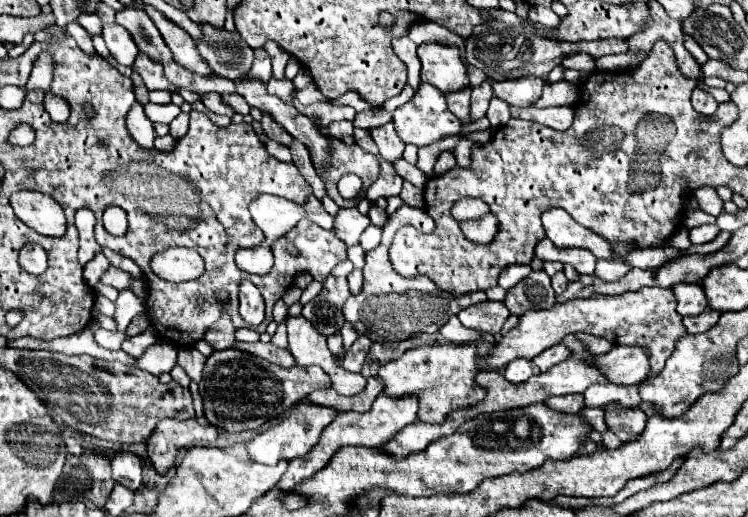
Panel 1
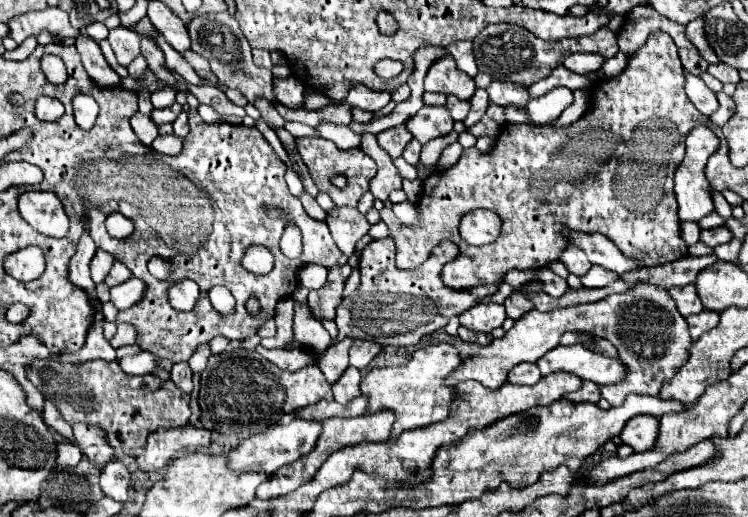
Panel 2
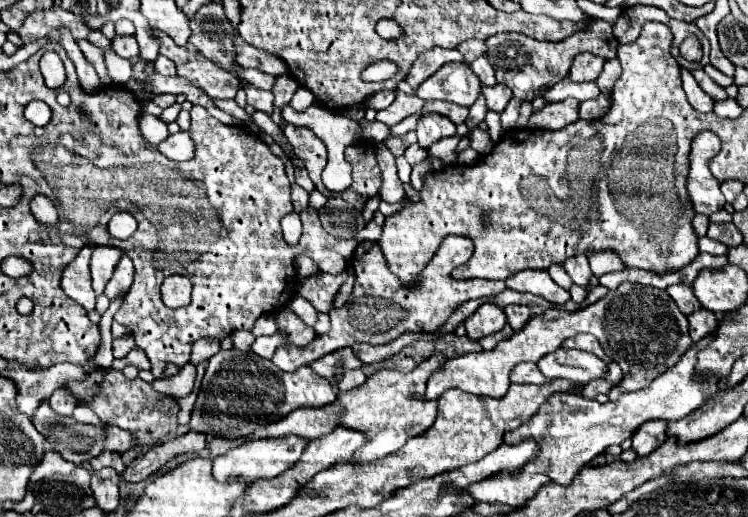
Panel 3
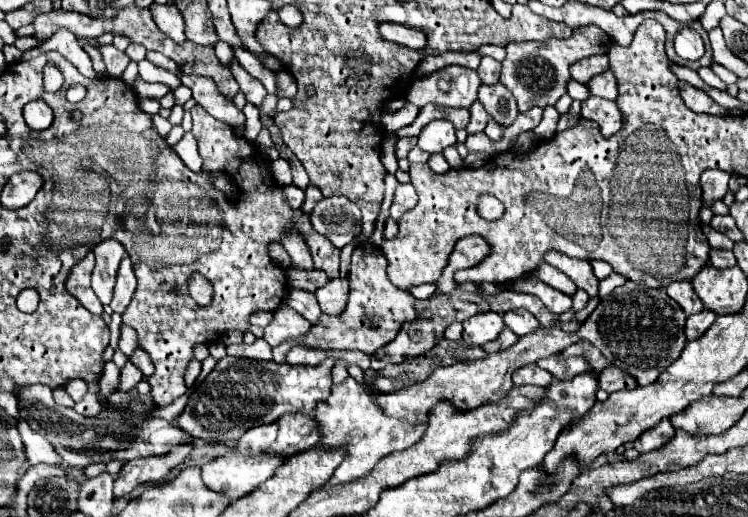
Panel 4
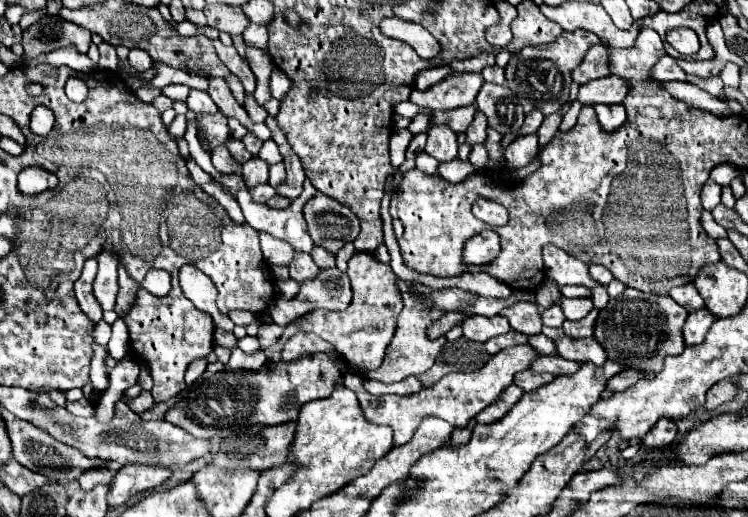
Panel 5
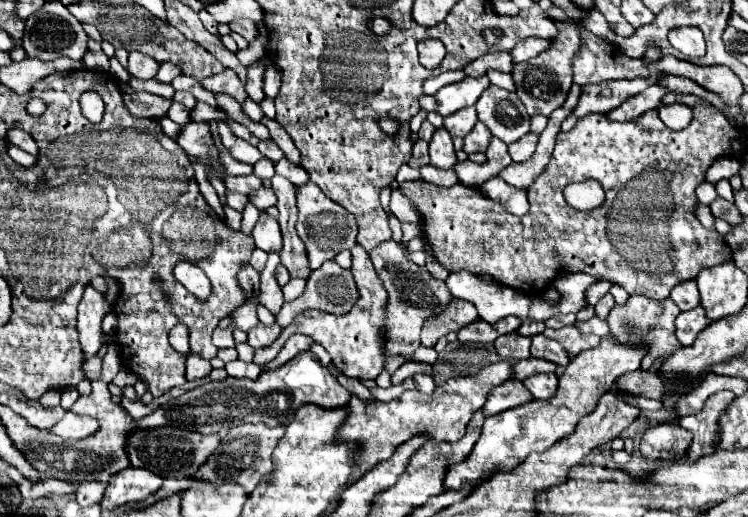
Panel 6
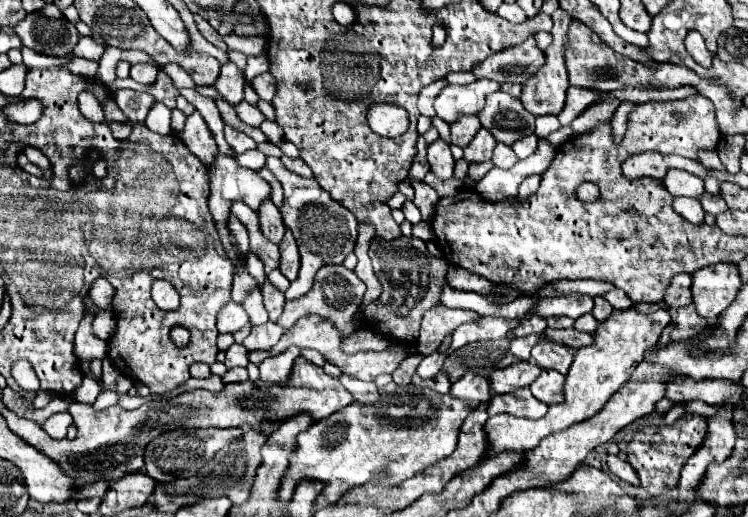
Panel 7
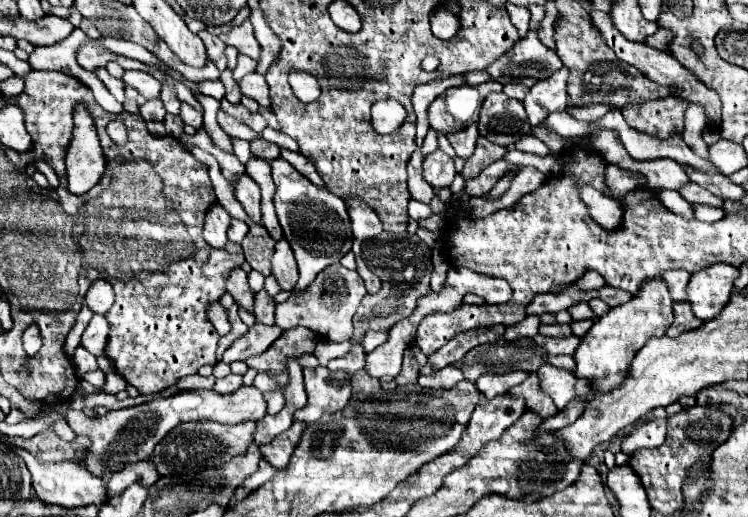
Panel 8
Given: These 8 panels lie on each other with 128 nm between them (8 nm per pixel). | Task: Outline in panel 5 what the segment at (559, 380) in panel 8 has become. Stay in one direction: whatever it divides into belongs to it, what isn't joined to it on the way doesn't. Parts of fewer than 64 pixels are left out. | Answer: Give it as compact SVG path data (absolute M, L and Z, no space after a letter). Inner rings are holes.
M528 368L528 370L522 370L514 376L514 384L520 386L524 392L532 392L542 384L548 384L552 378L554 378L552 374L540 374L540 372L532 372Z

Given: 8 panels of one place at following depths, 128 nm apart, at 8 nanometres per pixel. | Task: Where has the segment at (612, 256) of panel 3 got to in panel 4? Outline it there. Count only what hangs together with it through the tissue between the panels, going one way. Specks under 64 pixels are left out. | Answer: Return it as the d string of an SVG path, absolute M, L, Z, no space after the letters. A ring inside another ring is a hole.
M592 260L590 264L592 264L594 274L598 276L598 280L604 280L606 276L610 276L610 274L614 272L614 268L612 268L608 262L602 262L602 260Z

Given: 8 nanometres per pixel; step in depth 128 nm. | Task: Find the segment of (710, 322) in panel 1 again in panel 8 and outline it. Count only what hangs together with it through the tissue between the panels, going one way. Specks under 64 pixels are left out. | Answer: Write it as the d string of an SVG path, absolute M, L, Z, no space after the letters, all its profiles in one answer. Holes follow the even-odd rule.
M676 302L674 304L674 324L666 330L666 336L676 338L676 336L680 336L680 334L684 334L688 330L698 328L700 324L702 324L702 320L698 320L694 316L694 312L692 312L692 308L690 308L688 302L684 302L684 304Z

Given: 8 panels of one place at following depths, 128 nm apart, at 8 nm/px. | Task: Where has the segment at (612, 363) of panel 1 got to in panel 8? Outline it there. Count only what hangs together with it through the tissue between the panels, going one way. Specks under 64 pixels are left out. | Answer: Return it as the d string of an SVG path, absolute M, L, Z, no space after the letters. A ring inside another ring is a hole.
M514 370L514 372L506 372L506 374L482 374L476 380L476 386L482 392L482 396L496 398L500 394L506 394L512 386L522 384L528 376L530 376L530 372L526 372L526 370Z

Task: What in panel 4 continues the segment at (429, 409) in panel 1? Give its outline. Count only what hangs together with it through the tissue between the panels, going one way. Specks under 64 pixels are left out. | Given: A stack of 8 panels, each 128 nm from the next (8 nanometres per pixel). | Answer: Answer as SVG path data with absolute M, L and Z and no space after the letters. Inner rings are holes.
M346 378L342 384L334 384L330 398L320 402L314 408L312 416L322 430L322 440L318 446L324 446L324 448L346 446L346 456L344 456L342 464L336 468L328 486L350 482L354 478L366 476L380 458L384 458L392 452L398 452L398 450L406 450L406 448L414 446L424 436L428 422L408 424L406 420L390 418L376 404L380 394L382 392L376 392L376 388L372 388L370 382L358 384L354 378Z

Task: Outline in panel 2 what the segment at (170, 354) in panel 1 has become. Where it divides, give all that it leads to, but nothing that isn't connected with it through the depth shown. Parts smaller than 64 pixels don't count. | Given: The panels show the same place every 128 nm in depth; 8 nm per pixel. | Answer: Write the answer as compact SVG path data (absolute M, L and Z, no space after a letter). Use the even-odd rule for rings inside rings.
M142 350L142 352L136 354L136 356L122 358L122 360L120 360L120 368L122 368L126 374L140 376L140 374L148 374L148 372L156 370L156 368L158 368L158 362L160 362L158 356Z

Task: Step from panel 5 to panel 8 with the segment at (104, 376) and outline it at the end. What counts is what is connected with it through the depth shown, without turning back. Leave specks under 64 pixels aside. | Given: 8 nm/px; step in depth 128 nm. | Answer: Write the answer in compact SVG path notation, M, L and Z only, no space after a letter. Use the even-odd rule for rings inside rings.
M80 346L76 348L72 362L76 364L78 376L82 376L82 374L88 372L88 370L96 370L96 368L98 368L98 364L96 364L96 356L90 356L88 350L86 350L86 348L80 348Z

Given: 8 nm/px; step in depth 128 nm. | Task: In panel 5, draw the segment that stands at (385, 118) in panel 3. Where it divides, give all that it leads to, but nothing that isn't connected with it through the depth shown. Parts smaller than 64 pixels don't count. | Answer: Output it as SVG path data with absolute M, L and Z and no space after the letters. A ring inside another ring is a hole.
M418 114L418 116L414 116L412 120L410 120L410 126L408 126L408 130L412 132L412 134L416 134L416 132L426 132L428 130L428 116L426 114Z

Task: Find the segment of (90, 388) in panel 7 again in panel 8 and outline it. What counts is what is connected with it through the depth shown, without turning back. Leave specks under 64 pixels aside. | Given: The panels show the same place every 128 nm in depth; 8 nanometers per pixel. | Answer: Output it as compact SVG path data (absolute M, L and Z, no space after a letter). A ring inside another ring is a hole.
M112 372L112 374L108 374L106 376L106 382L104 382L104 386L100 388L100 392L104 392L104 394L118 394L120 390L126 390L126 380L120 376L120 374L116 374L116 372Z

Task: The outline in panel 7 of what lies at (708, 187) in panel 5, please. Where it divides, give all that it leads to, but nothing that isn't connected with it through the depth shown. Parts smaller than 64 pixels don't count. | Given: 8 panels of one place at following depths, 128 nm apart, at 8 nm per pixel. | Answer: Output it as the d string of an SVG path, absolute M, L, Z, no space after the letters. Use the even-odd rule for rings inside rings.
M670 170L664 176L664 186L670 190L672 196L690 196L690 198L700 198L700 192L704 192L704 182L688 174L686 170Z

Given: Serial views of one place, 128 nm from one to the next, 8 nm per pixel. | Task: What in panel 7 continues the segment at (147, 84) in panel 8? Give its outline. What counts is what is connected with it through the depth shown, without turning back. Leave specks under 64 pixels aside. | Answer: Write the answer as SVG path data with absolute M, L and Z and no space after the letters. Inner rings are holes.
M134 64L130 68L130 78L142 84L152 84L156 80L156 74L158 74L158 68L154 64Z

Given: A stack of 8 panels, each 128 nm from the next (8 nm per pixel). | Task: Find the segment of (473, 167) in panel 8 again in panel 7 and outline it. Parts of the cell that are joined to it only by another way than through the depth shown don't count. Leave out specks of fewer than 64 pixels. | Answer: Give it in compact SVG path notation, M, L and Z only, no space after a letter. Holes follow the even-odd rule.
M480 128L476 132L476 136L472 138L472 142L464 148L464 160L466 162L484 162L484 160L490 160L494 146L496 146L494 136L486 128Z

